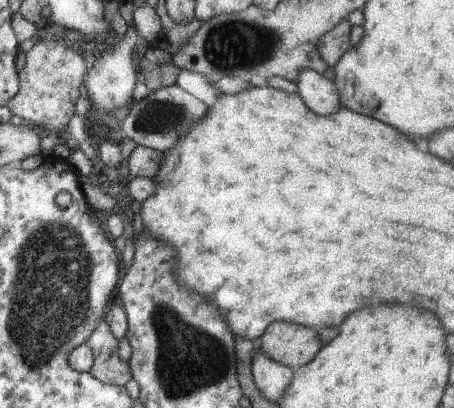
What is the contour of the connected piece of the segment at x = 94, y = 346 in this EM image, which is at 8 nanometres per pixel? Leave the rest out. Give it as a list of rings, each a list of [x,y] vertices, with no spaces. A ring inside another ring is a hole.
[[[105,322],[96,327],[85,342],[93,355],[87,374],[102,383],[124,386],[132,376],[128,364],[119,360],[117,342]]]

